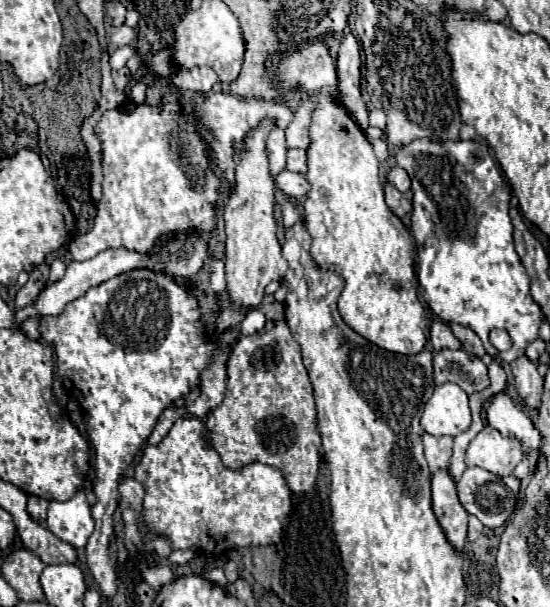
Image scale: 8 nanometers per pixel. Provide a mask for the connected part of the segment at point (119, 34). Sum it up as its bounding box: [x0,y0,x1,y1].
[110,25,136,47]

